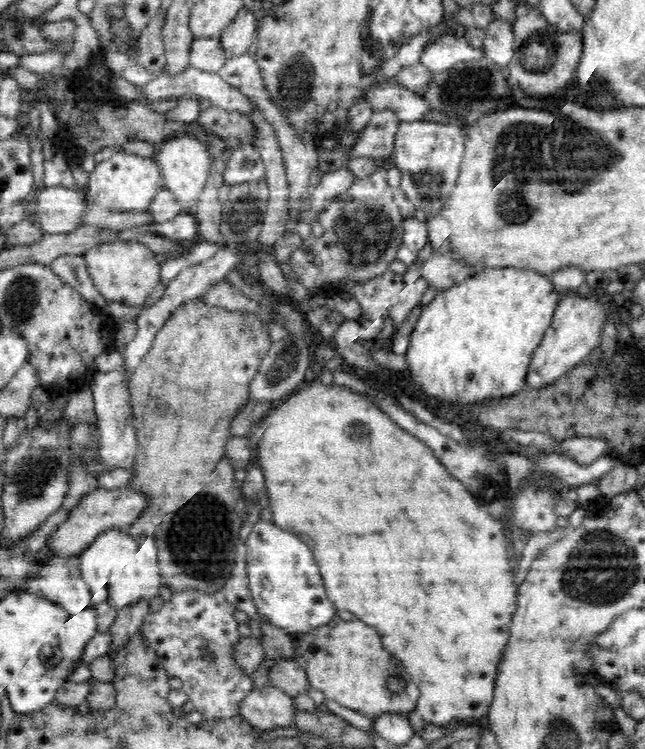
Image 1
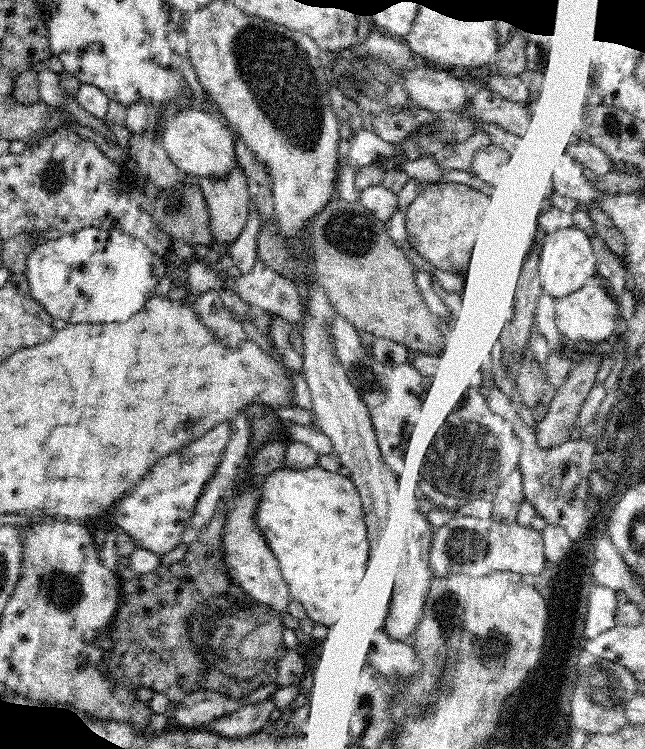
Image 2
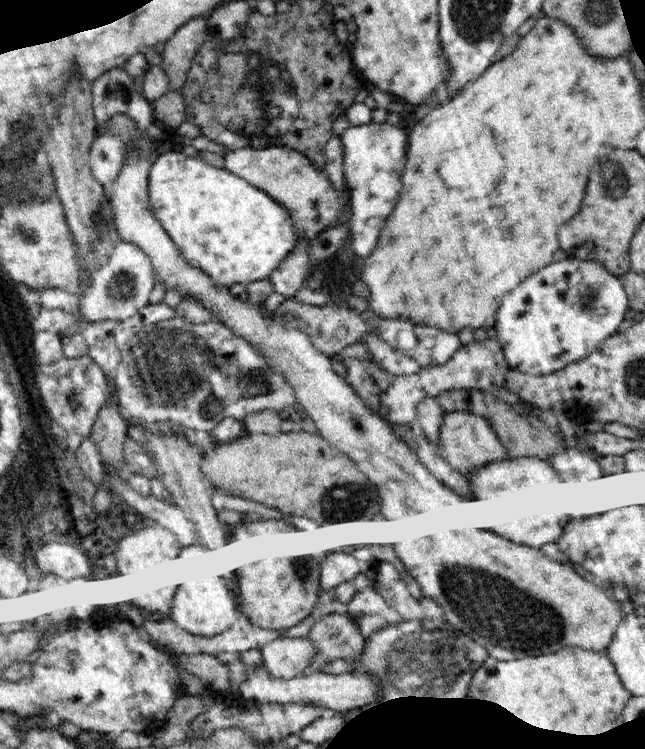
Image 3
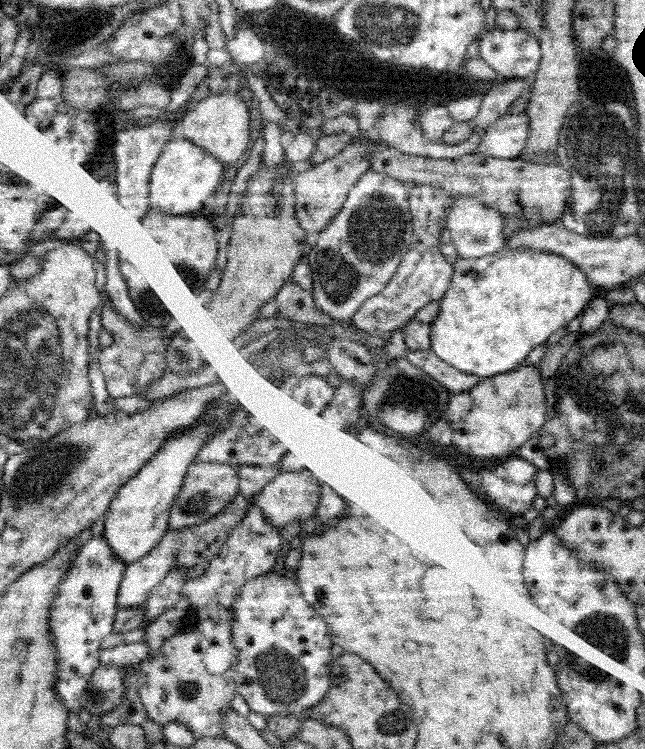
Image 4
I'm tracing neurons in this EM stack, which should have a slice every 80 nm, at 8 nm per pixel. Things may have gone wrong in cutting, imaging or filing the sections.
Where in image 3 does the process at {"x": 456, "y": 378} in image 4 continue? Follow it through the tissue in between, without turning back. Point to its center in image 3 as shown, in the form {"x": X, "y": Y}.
{"x": 289, "y": 277}

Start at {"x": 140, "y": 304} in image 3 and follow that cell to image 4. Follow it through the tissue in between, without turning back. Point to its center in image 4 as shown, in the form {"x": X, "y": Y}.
{"x": 476, "y": 229}

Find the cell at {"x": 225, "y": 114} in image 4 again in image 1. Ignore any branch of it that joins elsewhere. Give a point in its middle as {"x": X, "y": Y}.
{"x": 186, "y": 163}

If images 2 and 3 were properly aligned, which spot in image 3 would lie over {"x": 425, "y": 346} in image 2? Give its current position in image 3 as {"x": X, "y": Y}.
{"x": 233, "y": 451}

